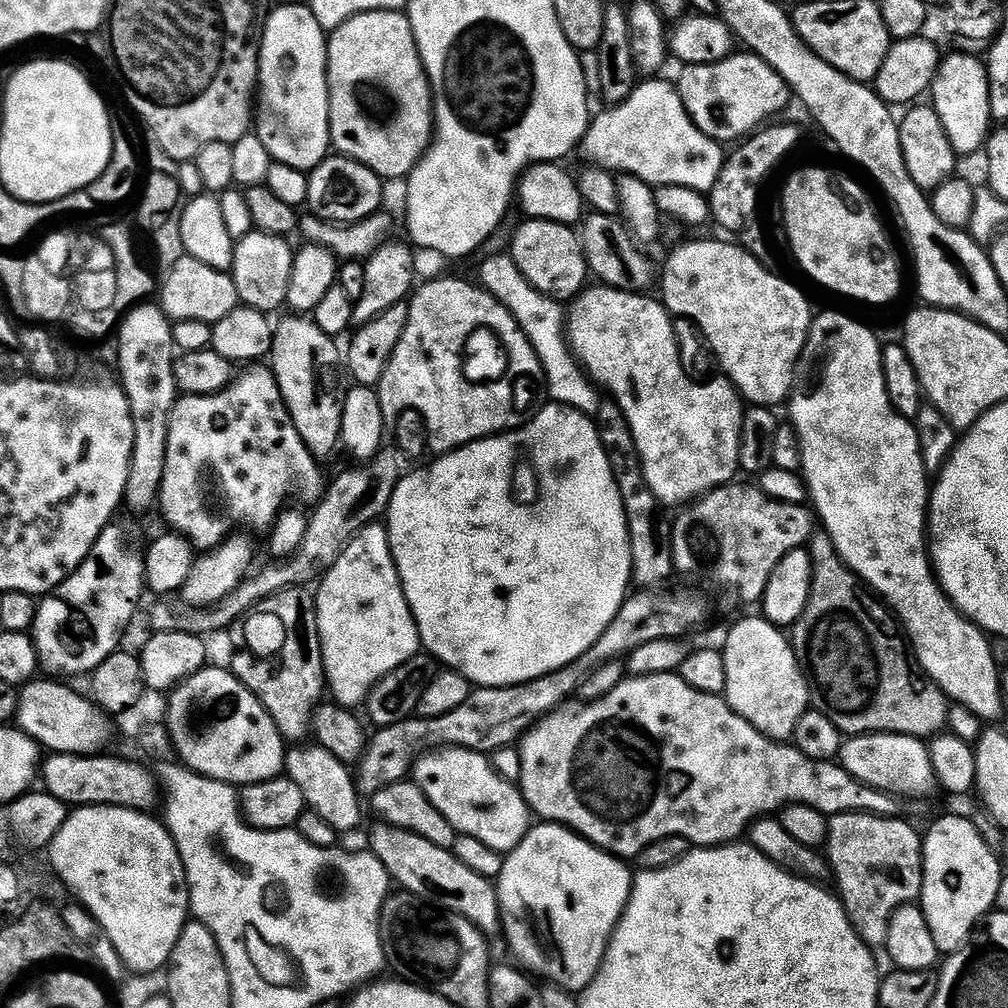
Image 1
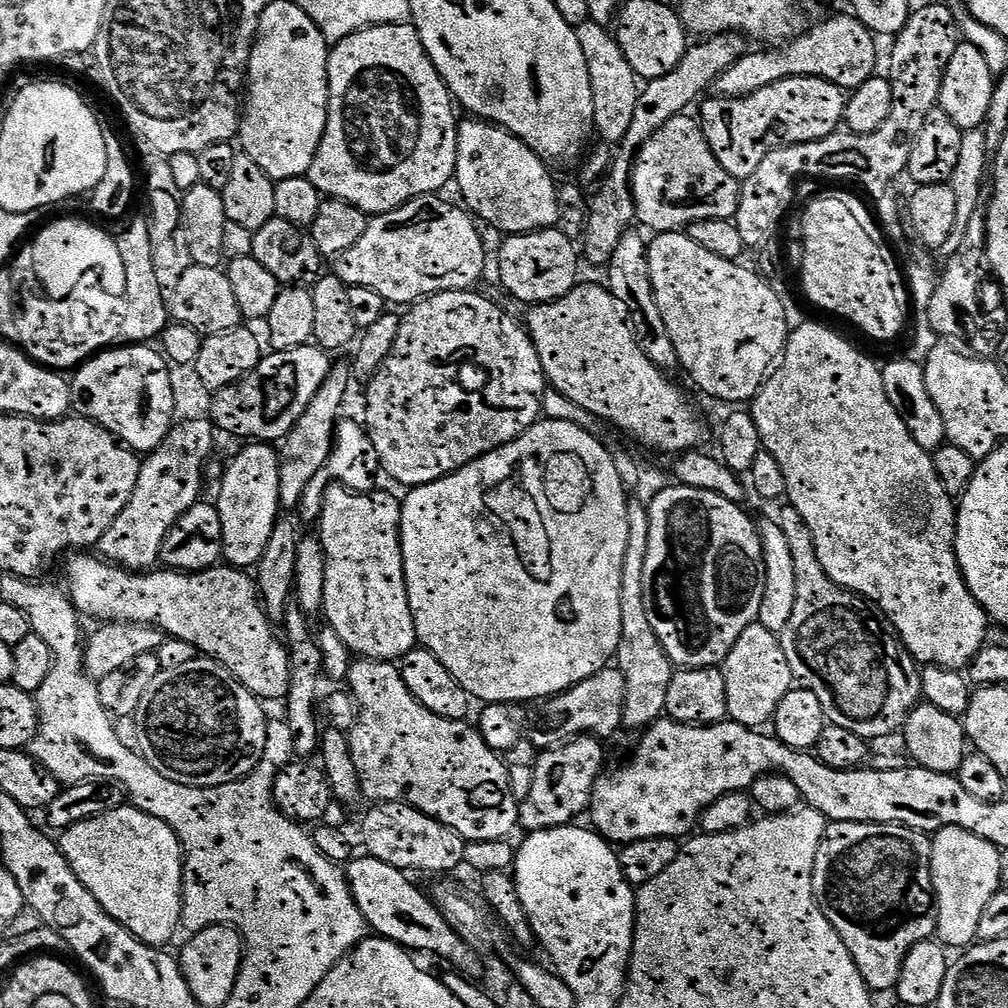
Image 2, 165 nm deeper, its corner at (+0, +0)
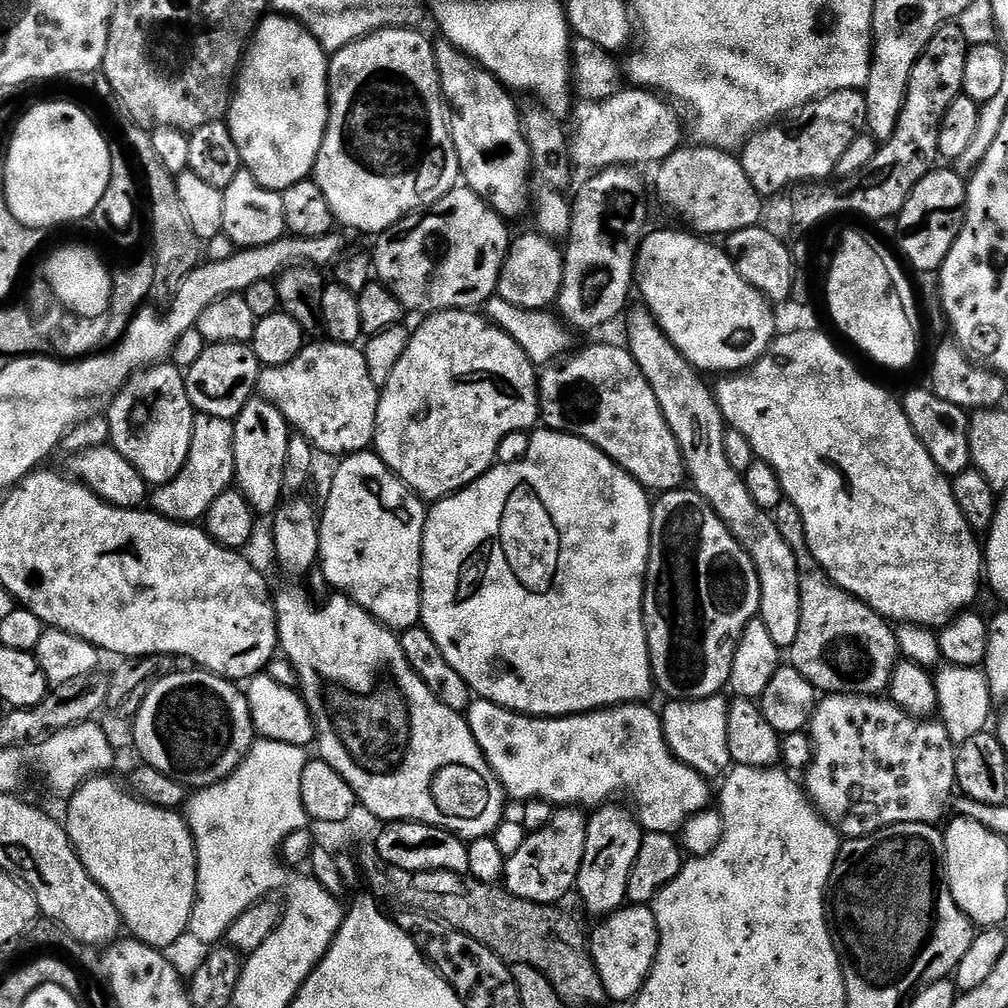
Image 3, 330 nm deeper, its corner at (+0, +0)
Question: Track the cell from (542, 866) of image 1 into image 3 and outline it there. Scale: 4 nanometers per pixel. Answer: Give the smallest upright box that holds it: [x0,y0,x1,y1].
[590,906,660,1001]

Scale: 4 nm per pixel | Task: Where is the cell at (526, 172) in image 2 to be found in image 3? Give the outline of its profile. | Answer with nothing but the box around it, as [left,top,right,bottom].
[435,42,533,218]

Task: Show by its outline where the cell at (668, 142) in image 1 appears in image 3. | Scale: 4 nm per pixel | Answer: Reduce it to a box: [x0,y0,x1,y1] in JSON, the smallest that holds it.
[655,147,762,234]

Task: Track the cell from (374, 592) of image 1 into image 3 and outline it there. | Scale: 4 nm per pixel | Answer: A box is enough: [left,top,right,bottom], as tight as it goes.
[318,451,426,633]

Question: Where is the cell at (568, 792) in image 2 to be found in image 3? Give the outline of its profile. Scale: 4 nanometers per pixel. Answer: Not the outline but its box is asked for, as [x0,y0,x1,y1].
[503,806,588,905]

